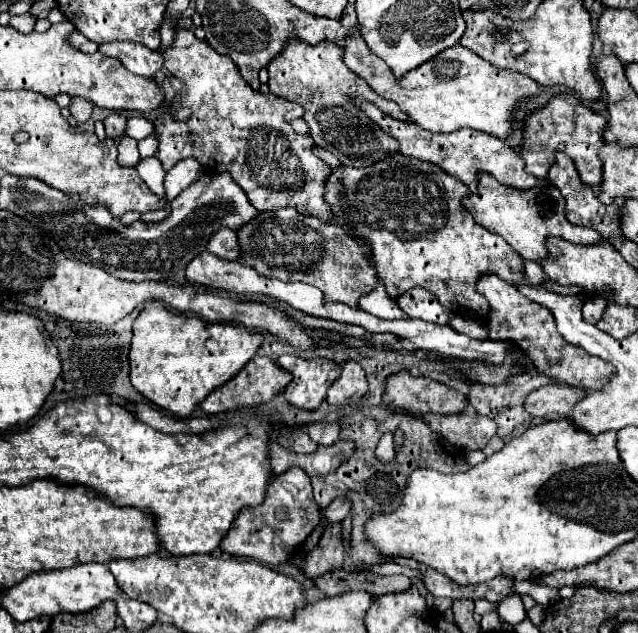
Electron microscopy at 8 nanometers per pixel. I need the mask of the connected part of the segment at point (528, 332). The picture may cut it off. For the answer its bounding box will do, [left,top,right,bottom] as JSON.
[477,275,615,391]

